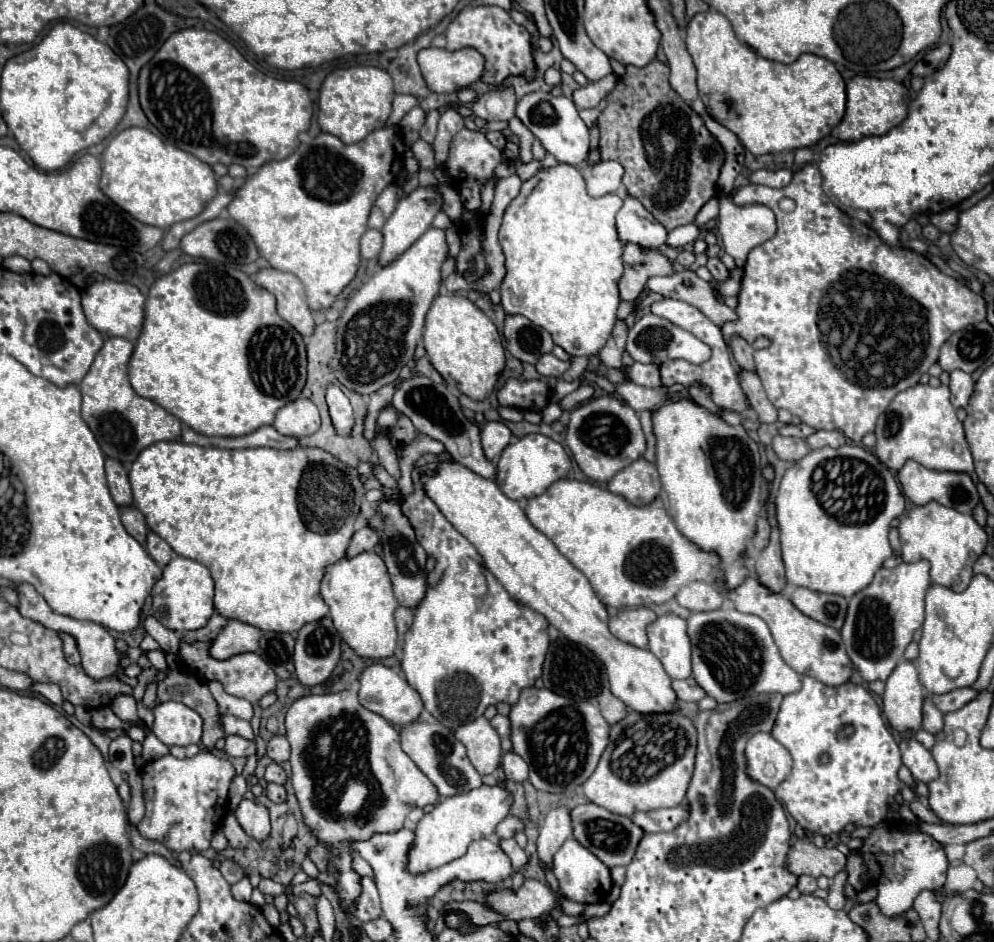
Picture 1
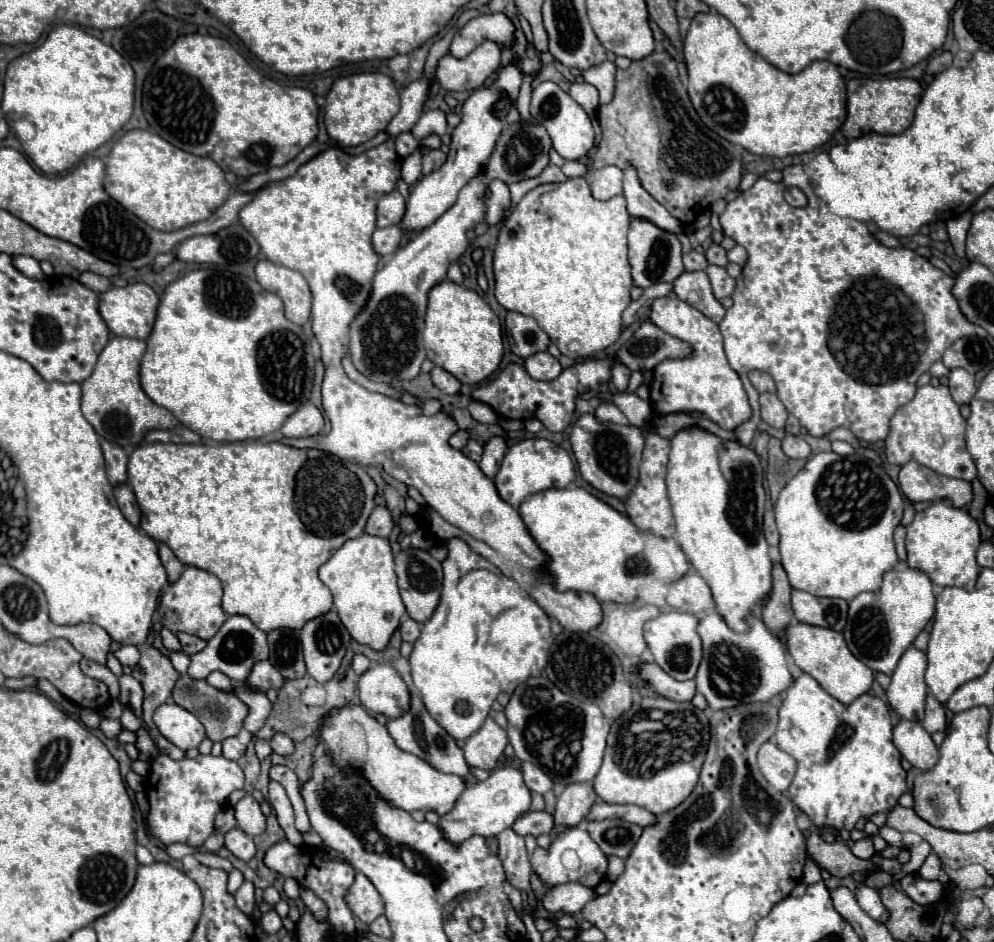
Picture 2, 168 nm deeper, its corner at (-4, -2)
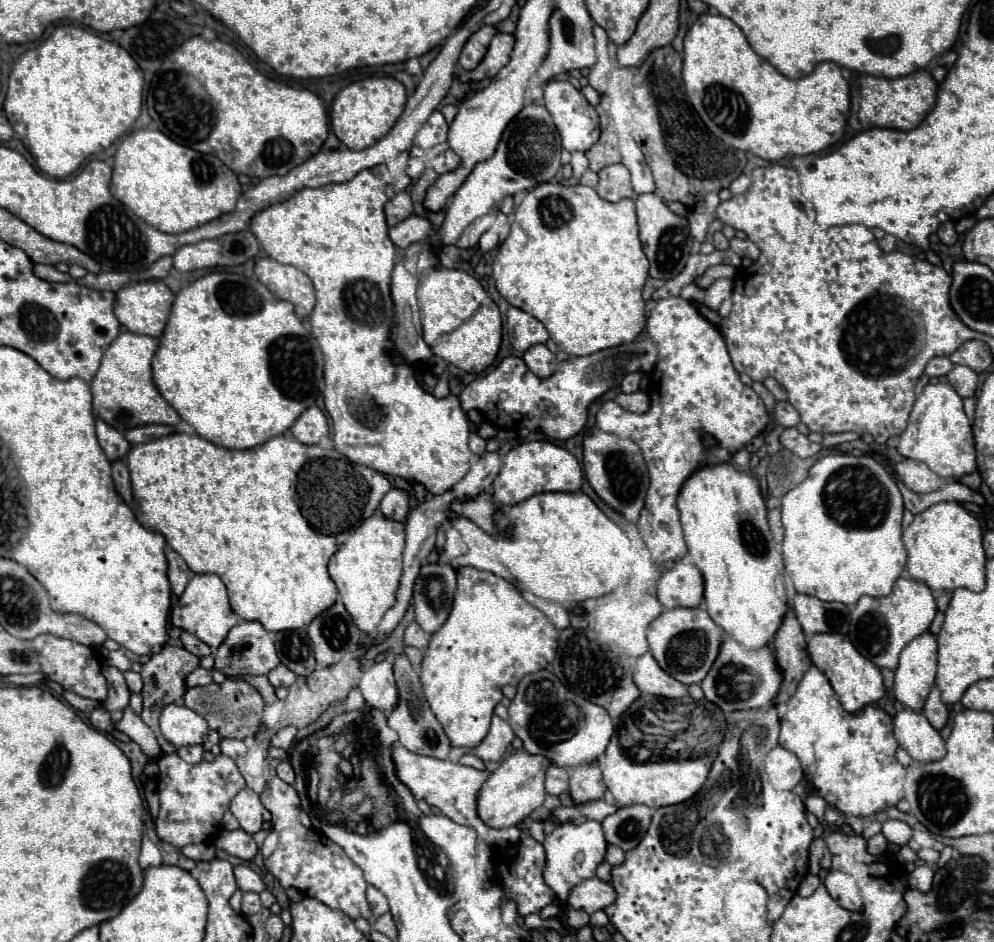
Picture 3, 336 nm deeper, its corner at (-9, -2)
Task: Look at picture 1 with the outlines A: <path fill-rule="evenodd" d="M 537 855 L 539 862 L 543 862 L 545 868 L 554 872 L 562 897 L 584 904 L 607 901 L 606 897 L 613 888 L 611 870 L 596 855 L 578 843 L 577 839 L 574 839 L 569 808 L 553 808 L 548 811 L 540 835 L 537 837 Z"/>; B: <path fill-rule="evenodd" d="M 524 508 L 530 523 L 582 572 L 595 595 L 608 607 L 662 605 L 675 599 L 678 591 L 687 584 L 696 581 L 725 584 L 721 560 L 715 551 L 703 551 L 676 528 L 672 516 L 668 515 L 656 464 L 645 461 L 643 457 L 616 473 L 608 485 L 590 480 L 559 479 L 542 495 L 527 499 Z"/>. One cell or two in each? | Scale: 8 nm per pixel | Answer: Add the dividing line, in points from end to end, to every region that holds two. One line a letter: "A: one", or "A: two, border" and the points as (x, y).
A: two, border (573, 836), (570, 836), (553, 855), (551, 861), (552, 869)
B: two, border (607, 485), (609, 490), (639, 505), (661, 495)

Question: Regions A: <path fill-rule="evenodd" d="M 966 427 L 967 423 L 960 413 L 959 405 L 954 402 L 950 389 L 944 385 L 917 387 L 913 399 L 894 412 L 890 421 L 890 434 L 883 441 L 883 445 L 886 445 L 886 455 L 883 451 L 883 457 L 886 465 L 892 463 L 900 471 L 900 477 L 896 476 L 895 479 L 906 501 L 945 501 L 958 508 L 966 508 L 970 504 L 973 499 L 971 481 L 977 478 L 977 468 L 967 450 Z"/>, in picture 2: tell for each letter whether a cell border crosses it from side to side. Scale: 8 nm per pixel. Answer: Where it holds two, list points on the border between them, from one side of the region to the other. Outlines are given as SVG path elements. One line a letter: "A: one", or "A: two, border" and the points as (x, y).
A: two, border (897, 467), (913, 459), (939, 474), (963, 478), (970, 482)

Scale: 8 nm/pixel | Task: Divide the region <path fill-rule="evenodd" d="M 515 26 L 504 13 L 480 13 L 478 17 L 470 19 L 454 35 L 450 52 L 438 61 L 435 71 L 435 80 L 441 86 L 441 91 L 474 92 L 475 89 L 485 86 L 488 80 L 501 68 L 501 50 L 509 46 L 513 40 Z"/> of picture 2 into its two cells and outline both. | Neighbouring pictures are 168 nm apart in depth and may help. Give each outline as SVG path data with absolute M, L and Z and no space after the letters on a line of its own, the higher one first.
M480 13L454 35L449 55L456 59L465 59L478 45L487 40L497 42L501 47L509 46L514 30L513 21L504 13Z
M484 41L465 59L456 59L453 55L444 55L438 61L435 80L441 86L441 91L474 92L485 86L488 80L501 68L502 47L494 41Z

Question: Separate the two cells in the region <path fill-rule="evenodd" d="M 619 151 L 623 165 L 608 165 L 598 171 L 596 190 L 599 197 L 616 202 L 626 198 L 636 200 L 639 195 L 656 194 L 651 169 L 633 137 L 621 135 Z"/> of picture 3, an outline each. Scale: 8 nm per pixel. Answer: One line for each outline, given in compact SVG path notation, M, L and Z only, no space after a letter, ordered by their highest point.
M621 135L619 139L619 151L623 157L623 165L627 167L630 174L633 192L639 195L656 194L655 182L651 169L647 165L637 142L629 135Z
M608 165L598 171L597 193L605 201L621 201L621 199L636 200L637 194L633 192L630 174L627 167L618 165Z

